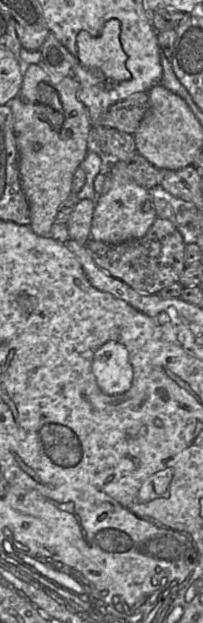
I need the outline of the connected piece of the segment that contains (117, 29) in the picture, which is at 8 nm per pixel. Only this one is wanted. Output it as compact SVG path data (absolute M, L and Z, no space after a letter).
M117 19L108 20L99 36L80 31L76 46L83 64L88 69L98 69L108 79L122 82L131 78L126 68L127 55L120 43L121 24Z

